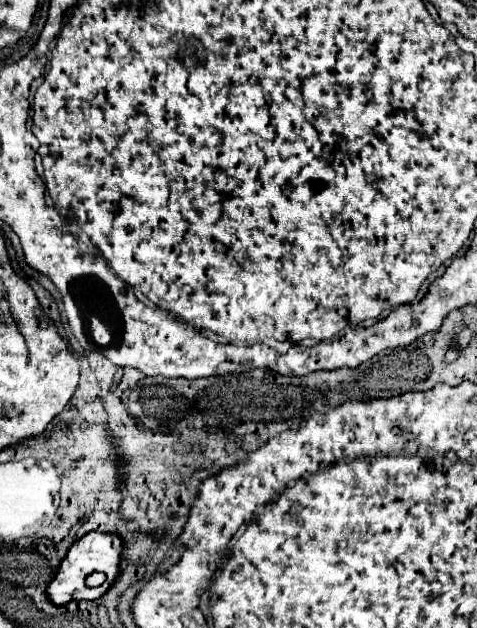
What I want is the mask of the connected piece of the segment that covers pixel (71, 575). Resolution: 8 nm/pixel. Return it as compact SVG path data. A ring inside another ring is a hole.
M89 532L83 538L79 538L69 548L67 556L61 560L61 564L55 572L55 578L49 582L49 586L45 590L47 600L53 602L55 606L63 606L71 600L97 600L97 598L101 598L121 574L121 570L119 570L121 544L123 544L123 540L117 534L103 534L103 532ZM93 572L103 572L107 576L107 580L99 588L87 588L85 586L85 578Z

